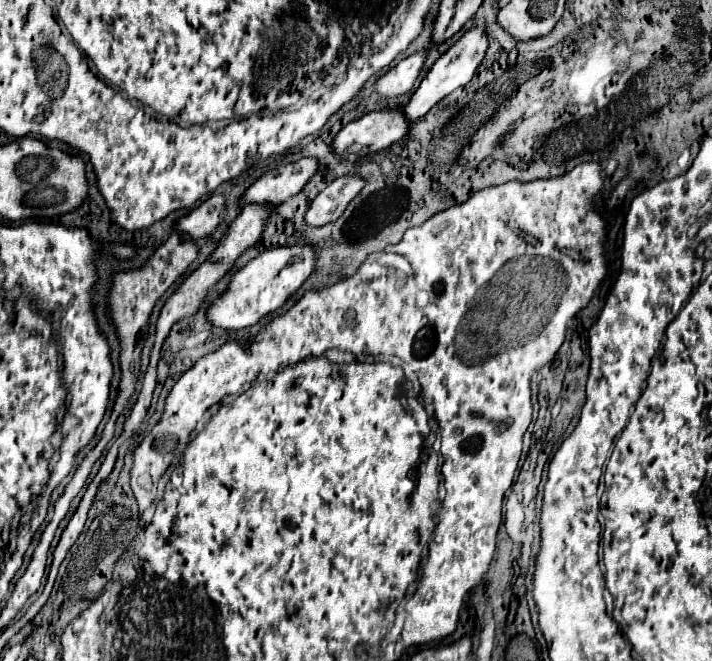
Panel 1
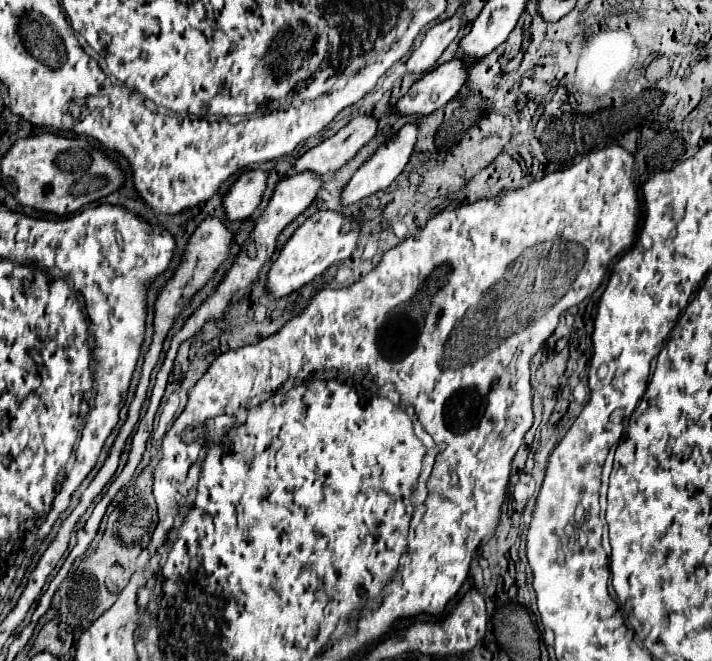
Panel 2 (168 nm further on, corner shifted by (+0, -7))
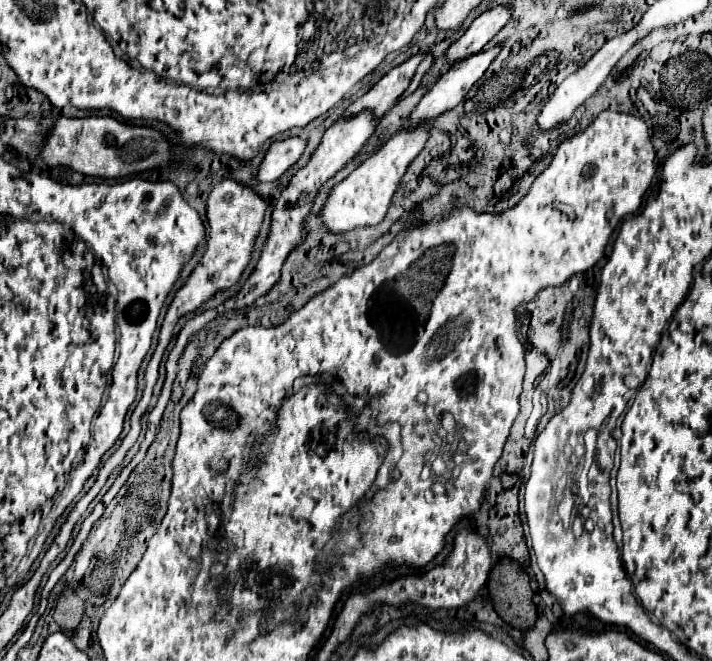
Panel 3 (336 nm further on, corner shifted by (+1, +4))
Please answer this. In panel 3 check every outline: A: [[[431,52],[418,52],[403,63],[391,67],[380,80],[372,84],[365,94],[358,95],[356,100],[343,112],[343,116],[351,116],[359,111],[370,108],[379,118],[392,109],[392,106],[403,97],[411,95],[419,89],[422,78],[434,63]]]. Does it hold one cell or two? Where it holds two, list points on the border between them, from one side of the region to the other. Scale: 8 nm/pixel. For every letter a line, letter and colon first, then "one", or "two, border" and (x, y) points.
A: one

